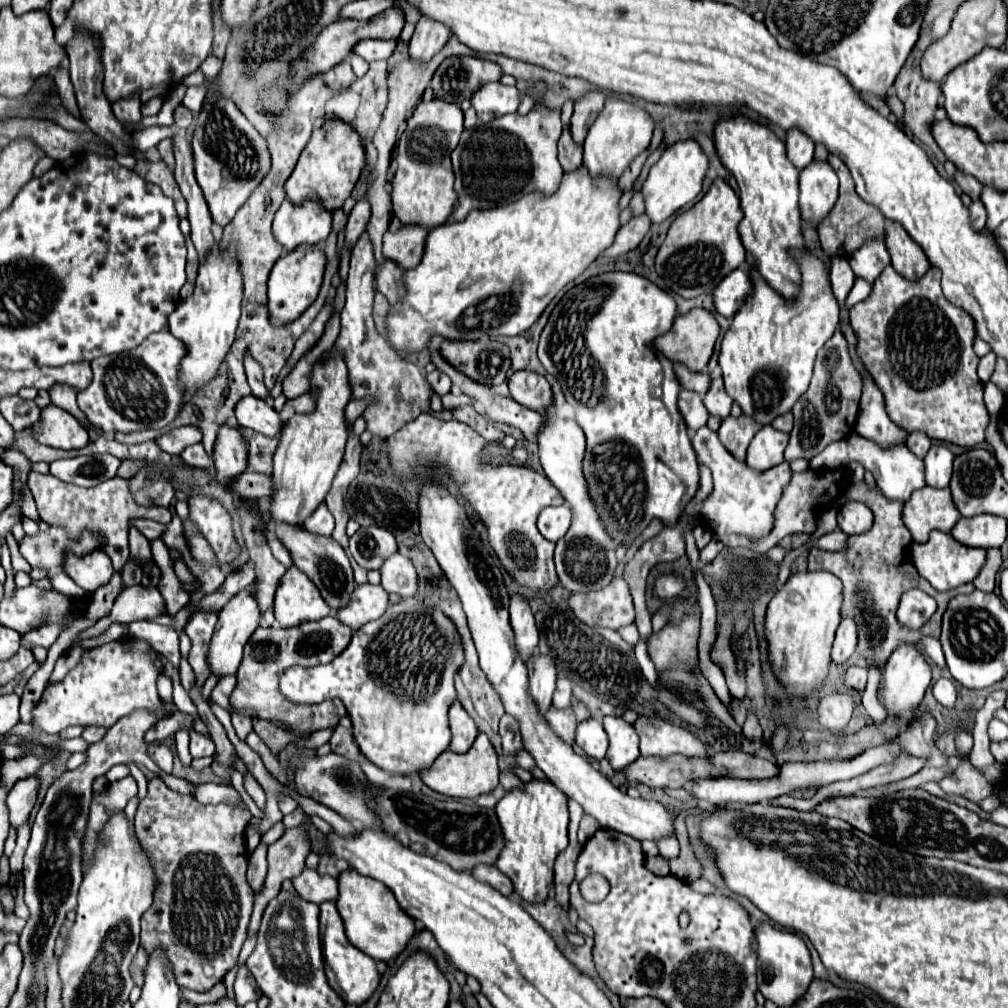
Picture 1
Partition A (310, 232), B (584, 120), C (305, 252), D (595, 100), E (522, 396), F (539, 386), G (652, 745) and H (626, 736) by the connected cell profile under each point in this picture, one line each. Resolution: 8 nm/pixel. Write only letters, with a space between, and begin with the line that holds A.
A
B D
C
E F
G
H

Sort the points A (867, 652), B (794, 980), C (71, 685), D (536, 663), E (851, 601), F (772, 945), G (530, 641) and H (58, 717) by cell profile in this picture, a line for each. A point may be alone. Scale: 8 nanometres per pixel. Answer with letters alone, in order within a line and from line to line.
A E
B F
C H
D
G

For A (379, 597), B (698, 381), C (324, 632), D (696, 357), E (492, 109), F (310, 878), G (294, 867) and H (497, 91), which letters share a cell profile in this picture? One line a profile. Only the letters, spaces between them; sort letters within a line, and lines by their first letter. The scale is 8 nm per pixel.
A
B
C
D
E H
F
G

